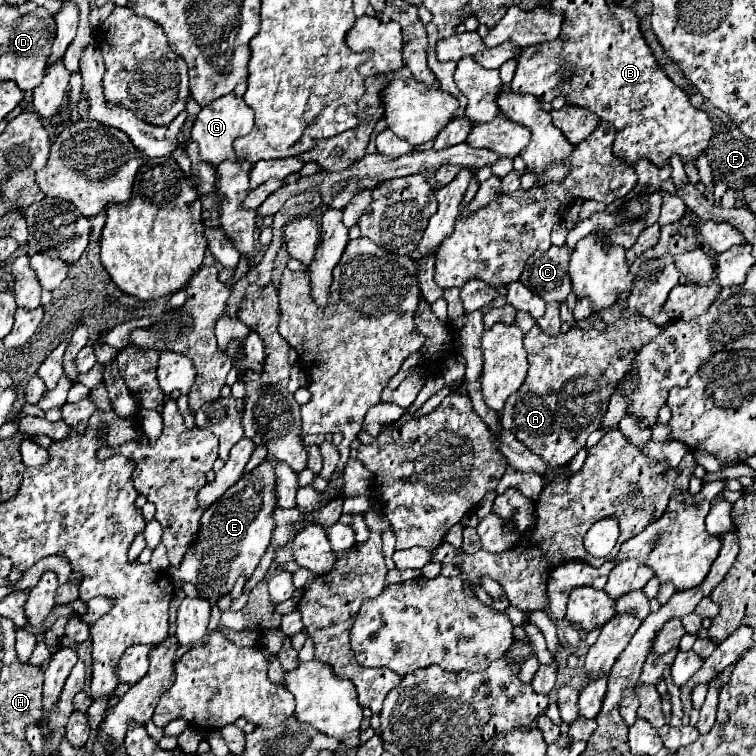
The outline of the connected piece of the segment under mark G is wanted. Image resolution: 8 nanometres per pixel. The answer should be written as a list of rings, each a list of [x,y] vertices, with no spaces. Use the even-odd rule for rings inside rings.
[[[226,94],[214,102],[210,102],[208,106],[204,106],[194,122],[192,128],[192,140],[200,146],[200,156],[202,160],[206,160],[212,166],[218,166],[224,160],[234,160],[238,162],[238,158],[234,156],[234,140],[238,136],[244,136],[246,132],[250,132],[254,124],[254,112],[252,108],[246,106],[246,102],[236,96],[236,94]]]

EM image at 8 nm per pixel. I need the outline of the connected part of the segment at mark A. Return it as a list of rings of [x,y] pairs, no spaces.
[[[620,318],[604,330],[572,328],[554,336],[534,326],[524,336],[530,362],[528,376],[506,400],[502,426],[514,426],[514,434],[528,450],[538,454],[550,468],[562,468],[586,446],[586,438],[600,428],[608,400],[626,368],[630,368],[634,352],[656,334],[658,326],[646,318]]]

